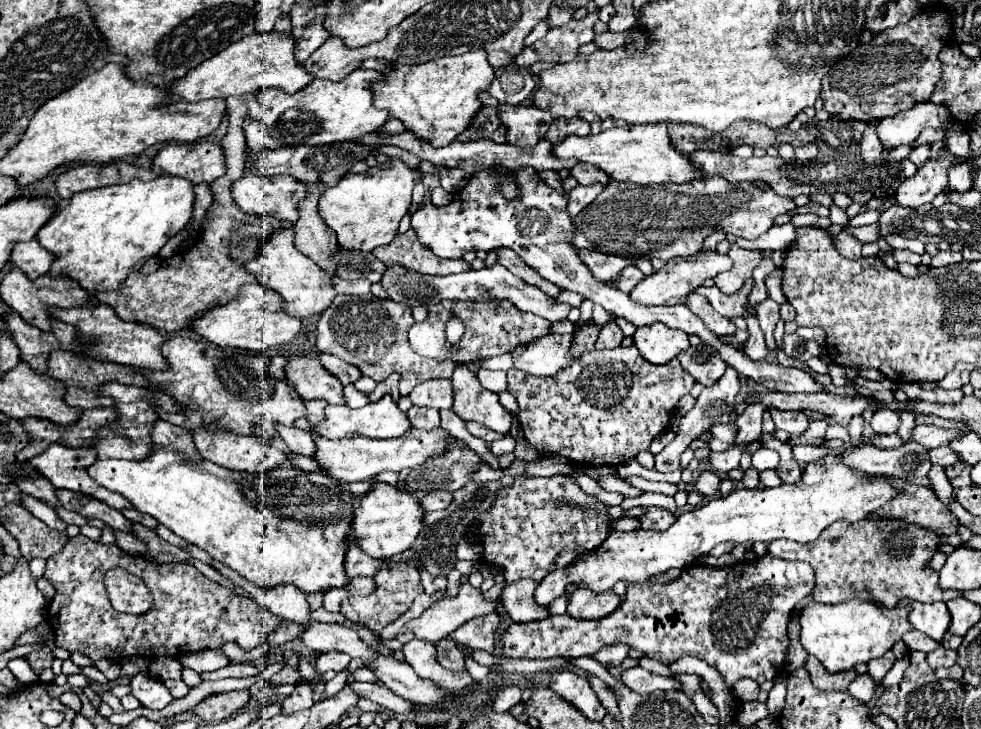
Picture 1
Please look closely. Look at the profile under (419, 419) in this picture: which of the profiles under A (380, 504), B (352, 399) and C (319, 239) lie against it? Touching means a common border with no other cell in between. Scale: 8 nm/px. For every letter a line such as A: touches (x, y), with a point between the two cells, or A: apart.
A: apart
B: apart
C: apart

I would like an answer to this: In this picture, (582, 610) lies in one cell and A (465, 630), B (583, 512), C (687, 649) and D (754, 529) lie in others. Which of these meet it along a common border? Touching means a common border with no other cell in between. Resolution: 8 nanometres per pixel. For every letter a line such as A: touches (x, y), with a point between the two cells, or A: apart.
A: apart
B: apart
C: touches (592, 619)
D: touches (592, 592)

